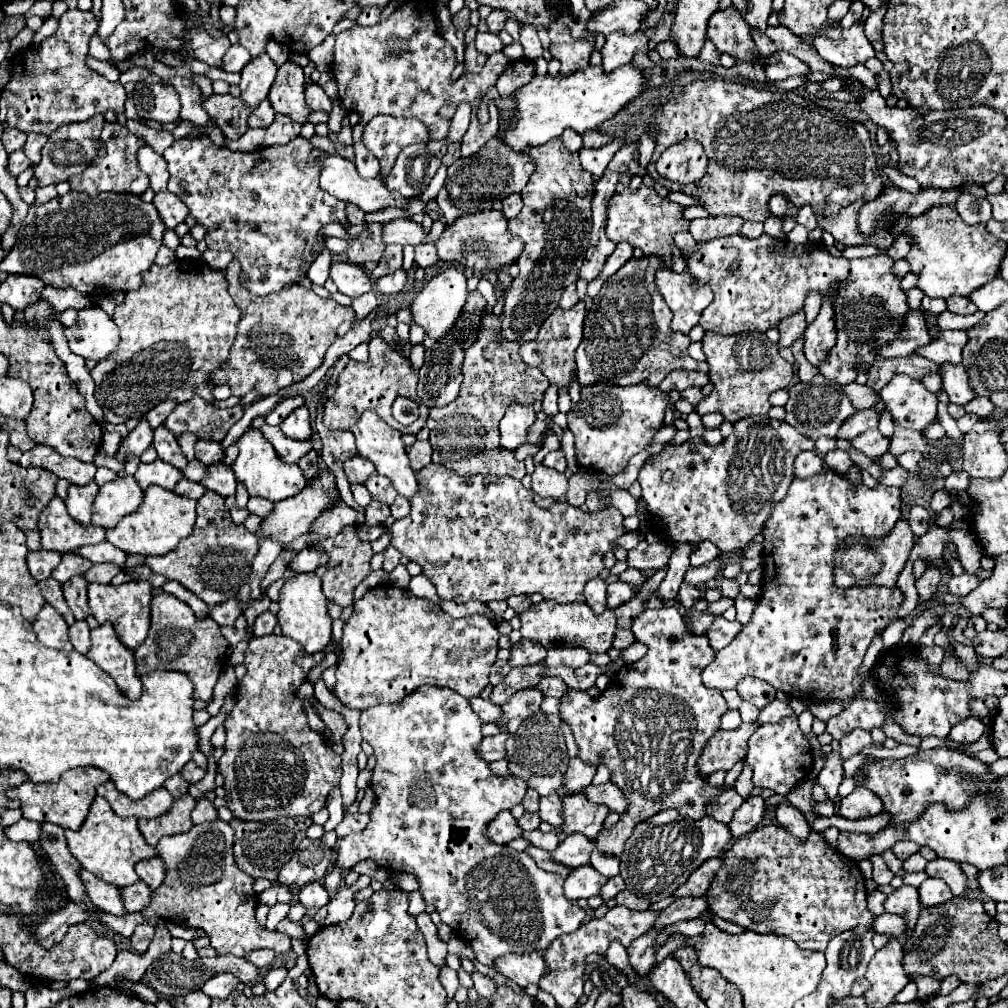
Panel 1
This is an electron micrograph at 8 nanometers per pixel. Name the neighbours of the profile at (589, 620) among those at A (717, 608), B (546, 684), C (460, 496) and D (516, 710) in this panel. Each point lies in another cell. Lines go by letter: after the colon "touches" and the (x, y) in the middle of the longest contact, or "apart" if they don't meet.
A: apart
B: apart
C: touches (563, 603)
D: apart

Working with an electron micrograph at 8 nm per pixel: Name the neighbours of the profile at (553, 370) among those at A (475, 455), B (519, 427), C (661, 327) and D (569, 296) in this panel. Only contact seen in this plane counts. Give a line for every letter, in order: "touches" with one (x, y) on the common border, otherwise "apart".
A: touches (532, 366)
B: apart
C: touches (580, 341)
D: touches (569, 307)

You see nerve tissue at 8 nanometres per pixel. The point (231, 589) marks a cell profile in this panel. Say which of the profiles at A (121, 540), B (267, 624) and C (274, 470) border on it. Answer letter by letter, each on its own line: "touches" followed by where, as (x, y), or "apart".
A: touches (182, 538)
B: apart
C: apart

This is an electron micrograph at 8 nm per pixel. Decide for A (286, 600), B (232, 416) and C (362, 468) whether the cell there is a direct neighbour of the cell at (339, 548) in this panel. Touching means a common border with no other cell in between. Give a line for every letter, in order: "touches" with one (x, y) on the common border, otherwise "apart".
A: touches (321, 586)
B: apart
C: apart

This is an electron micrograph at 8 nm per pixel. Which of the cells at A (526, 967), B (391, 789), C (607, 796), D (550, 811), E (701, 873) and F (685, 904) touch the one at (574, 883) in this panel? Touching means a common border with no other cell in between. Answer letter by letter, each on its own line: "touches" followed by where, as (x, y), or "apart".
A: apart
B: touches (564, 894)
C: apart
D: apart
E: apart
F: apart

